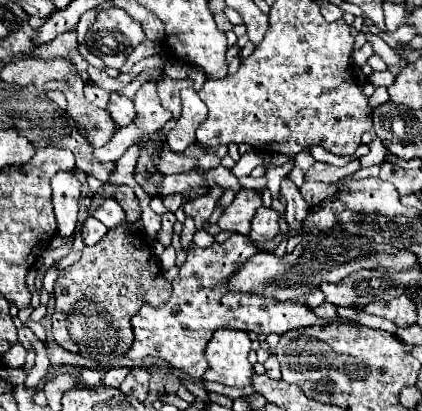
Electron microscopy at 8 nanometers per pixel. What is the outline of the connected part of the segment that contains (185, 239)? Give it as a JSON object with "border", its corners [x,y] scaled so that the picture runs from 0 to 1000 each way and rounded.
{"border":[[[441,528],[434,555],[429,567],[429,594],[434,594],[434,608],[443,608],[443,603],[448,603],[448,589],[455,586],[455,574],[460,574],[460,564],[464,562],[455,528]]]}

